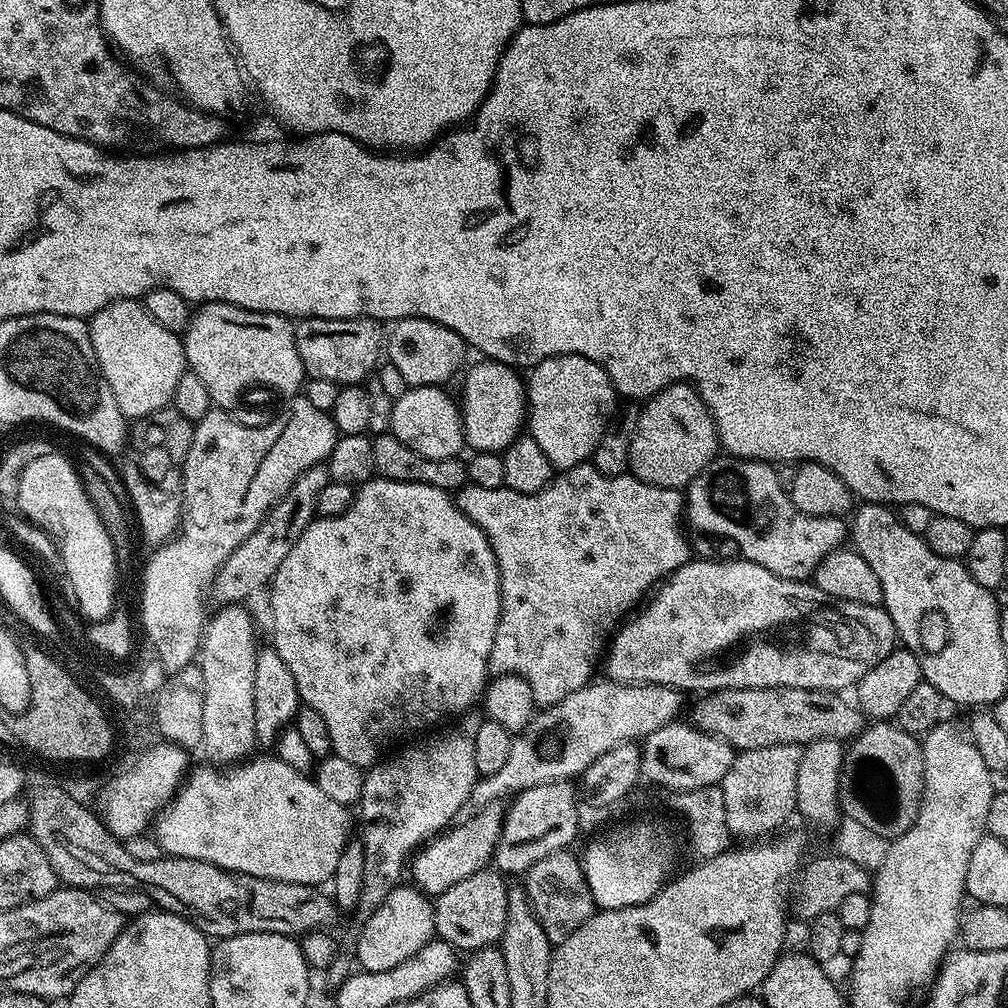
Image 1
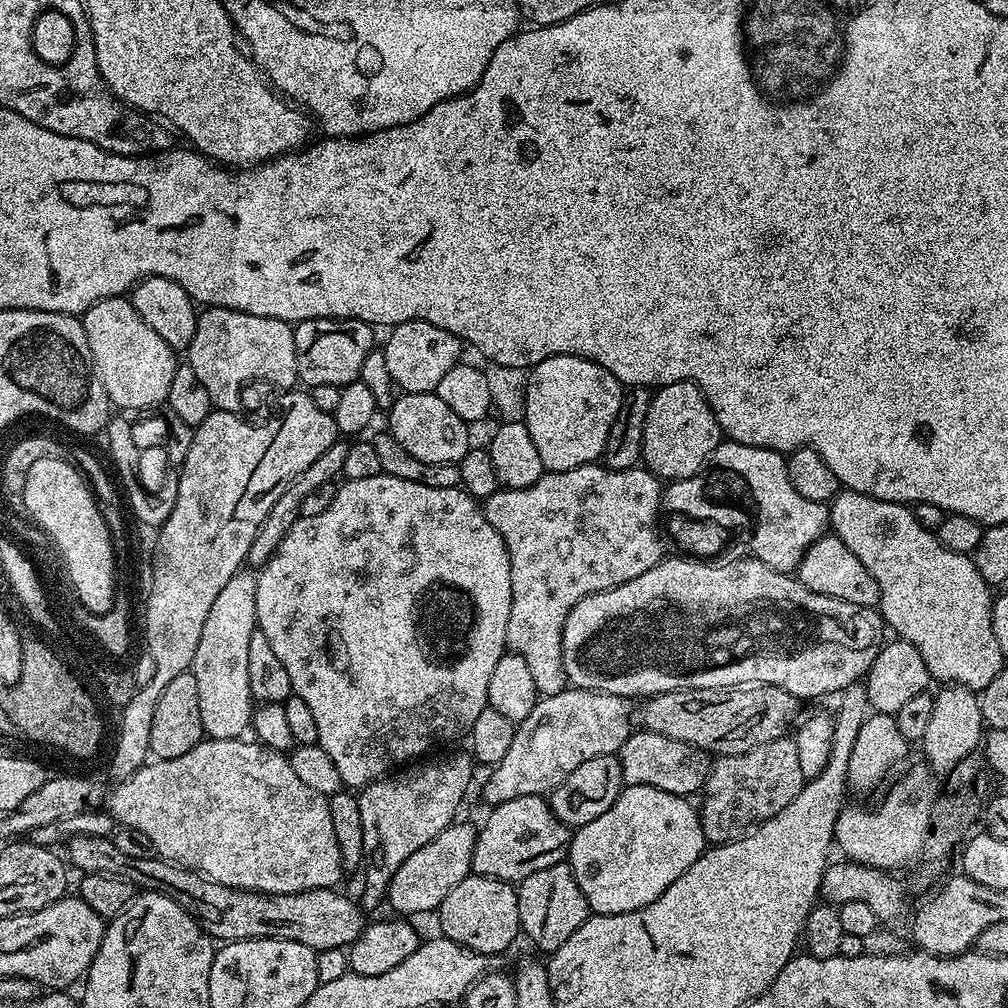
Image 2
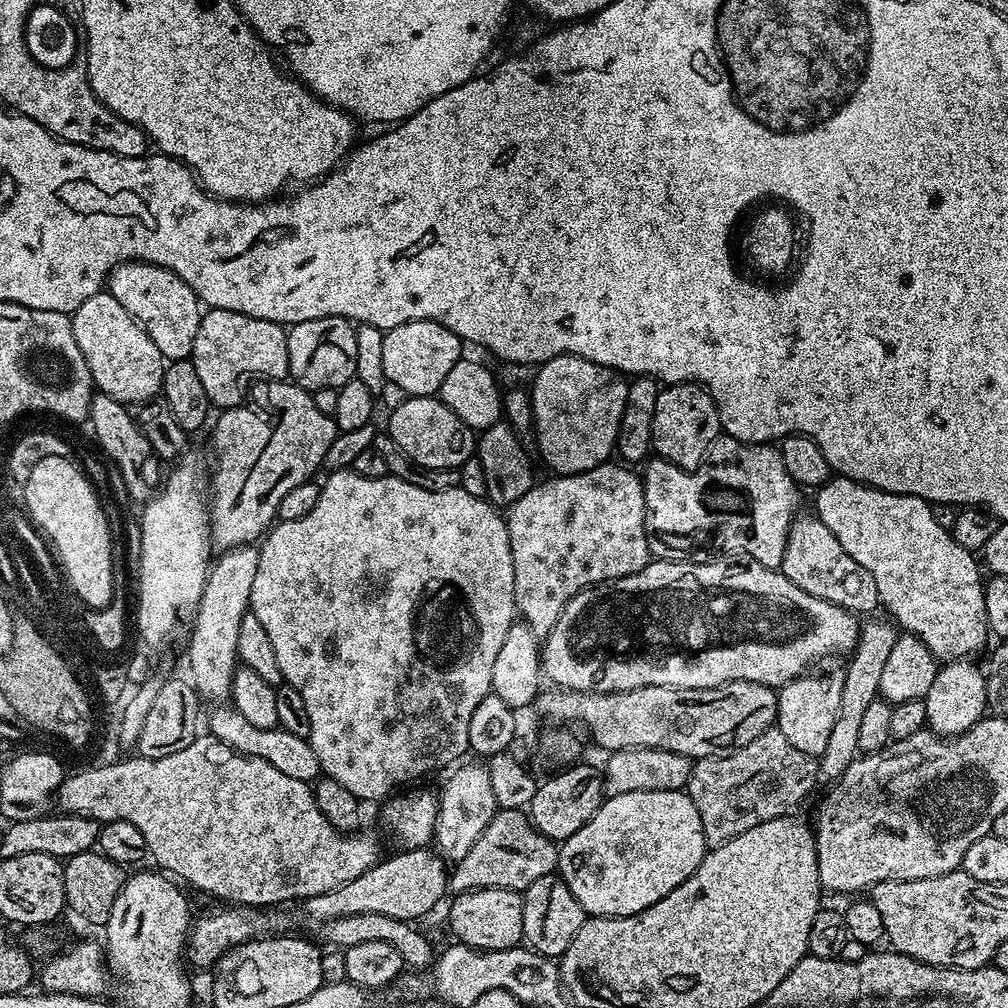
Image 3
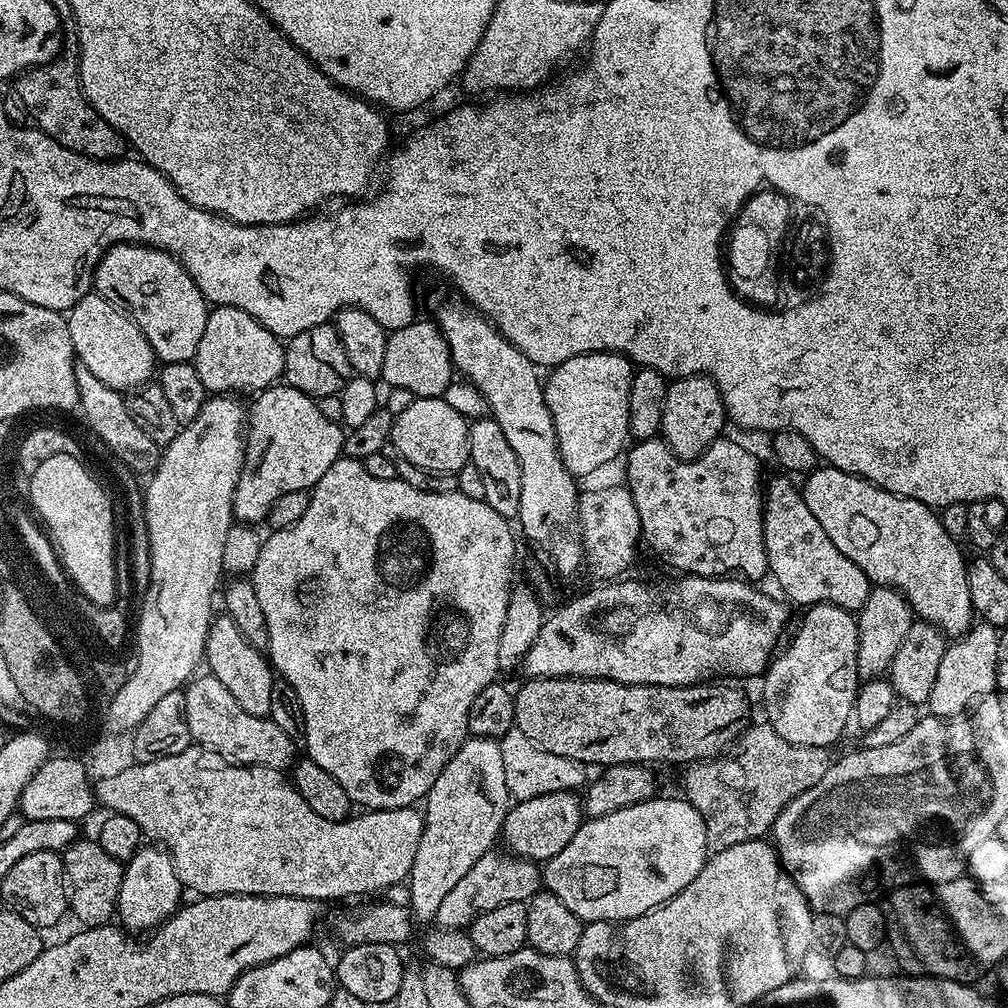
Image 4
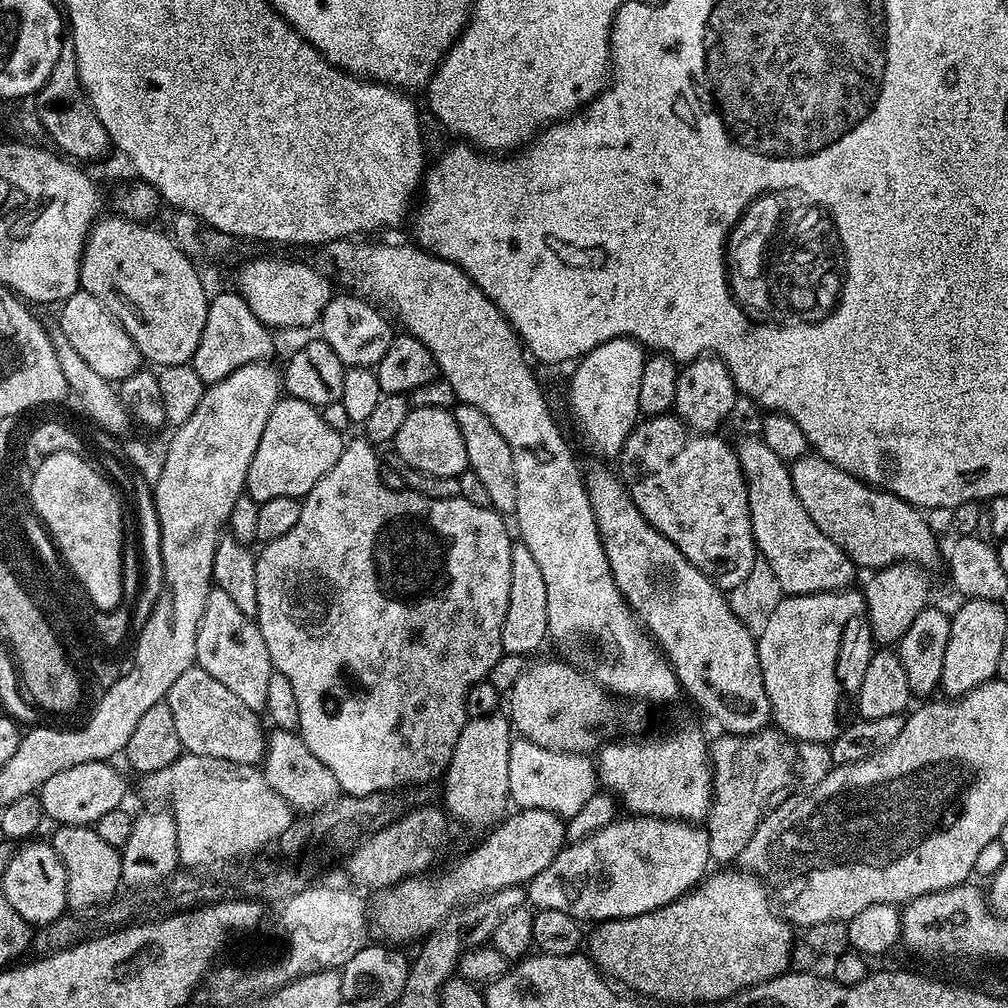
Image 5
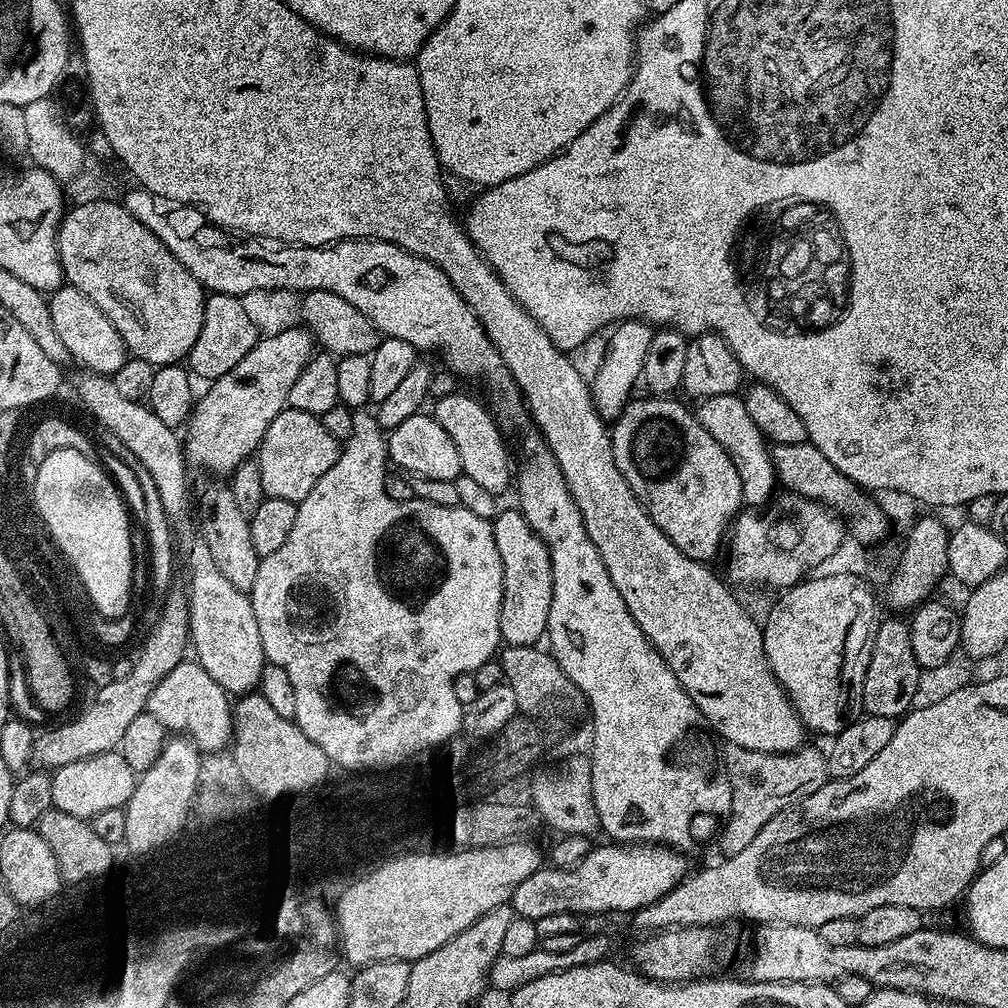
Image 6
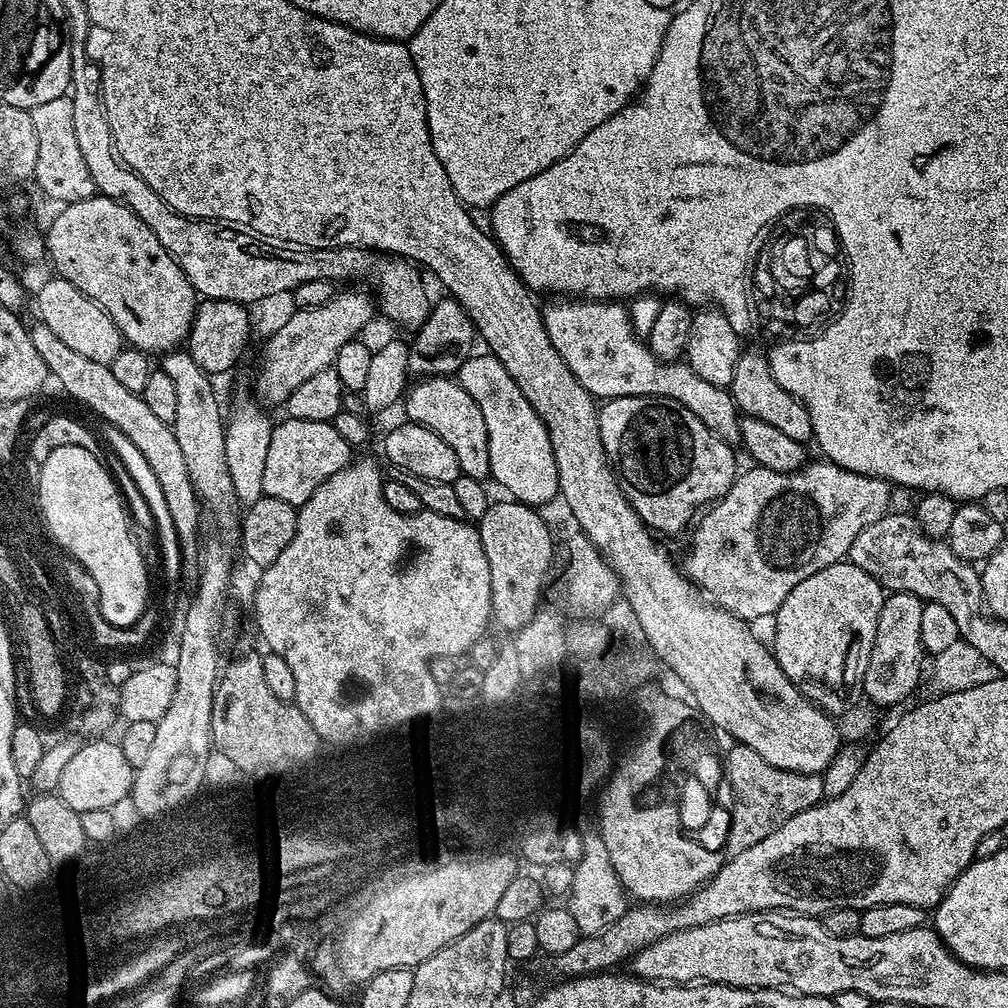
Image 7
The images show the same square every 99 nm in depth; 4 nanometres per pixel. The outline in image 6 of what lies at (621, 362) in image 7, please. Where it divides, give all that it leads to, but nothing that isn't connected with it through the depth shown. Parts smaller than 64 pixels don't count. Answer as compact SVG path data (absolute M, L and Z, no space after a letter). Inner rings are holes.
M730 394L711 396L709 400L699 401L694 411L698 422L710 434L710 438L714 438L714 442L718 442L722 450L726 450L730 462L734 462L734 470L738 470L738 478L742 482L744 504L752 510L763 509L773 499L778 481L772 465L769 441L765 440L762 430L754 426L754 418L750 418L743 399L739 395Z

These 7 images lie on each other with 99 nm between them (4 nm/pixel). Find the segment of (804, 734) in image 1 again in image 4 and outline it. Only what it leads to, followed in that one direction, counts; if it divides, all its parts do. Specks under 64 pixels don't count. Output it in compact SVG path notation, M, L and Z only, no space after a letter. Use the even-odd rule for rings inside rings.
M559 676L558 678L528 678L523 681L525 684L520 689L515 689L514 720L515 728L530 742L534 742L542 750L550 754L558 754L562 758L577 760L579 764L591 766L600 764L646 764L655 765L655 760L660 764L680 764L687 766L695 764L697 760L710 760L720 755L728 745L735 742L744 731L748 720L748 700L736 688L727 688L724 684L712 684L716 682L701 682L698 684L685 684L683 688L674 686L662 686L661 684L623 684L613 680L587 680L581 676Z

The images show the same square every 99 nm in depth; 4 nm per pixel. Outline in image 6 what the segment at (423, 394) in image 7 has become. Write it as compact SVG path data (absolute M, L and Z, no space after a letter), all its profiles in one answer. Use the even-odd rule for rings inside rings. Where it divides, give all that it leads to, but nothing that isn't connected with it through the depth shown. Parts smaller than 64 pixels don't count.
M455 390L446 397L436 398L434 405L436 405L434 415L438 426L442 426L446 434L450 434L458 450L458 462L462 475L477 480L486 490L503 494L513 483L514 468L513 465L512 468L508 465L508 452L504 446L500 428L496 425L497 417L462 390Z

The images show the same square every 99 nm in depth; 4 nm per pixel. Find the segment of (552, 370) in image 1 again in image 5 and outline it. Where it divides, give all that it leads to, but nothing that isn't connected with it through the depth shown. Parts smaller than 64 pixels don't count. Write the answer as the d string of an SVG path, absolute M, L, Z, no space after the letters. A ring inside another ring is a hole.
M627 336L602 342L580 357L568 384L568 408L580 436L600 456L619 457L626 438L641 419L638 389L646 359L643 344Z

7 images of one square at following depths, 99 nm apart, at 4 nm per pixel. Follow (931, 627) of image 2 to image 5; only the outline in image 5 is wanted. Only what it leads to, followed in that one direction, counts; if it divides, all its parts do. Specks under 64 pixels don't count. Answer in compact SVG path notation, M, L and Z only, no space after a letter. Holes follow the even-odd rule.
M809 454L791 461L790 471L794 494L810 514L814 526L826 534L861 569L889 568L893 562L915 562L925 570L932 570L936 559L941 559L942 548L936 545L936 536L924 521L925 513L913 508L902 498L873 488L871 484L846 474L834 462Z

